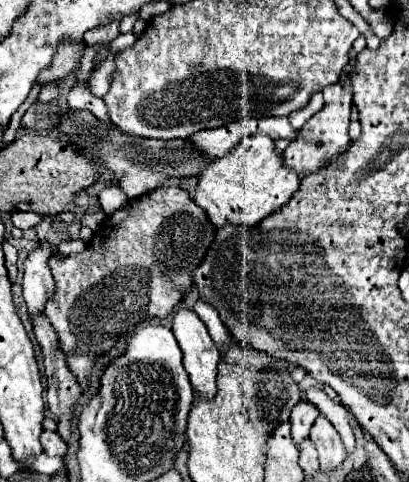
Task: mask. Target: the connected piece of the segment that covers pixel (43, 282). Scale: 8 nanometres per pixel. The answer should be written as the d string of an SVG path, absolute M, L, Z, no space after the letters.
M39 243L23 263L23 267L25 267L23 297L27 301L29 313L43 311L45 301L53 295L55 283L53 283L53 275L49 273L51 255L53 255L53 249L49 247L49 243Z

